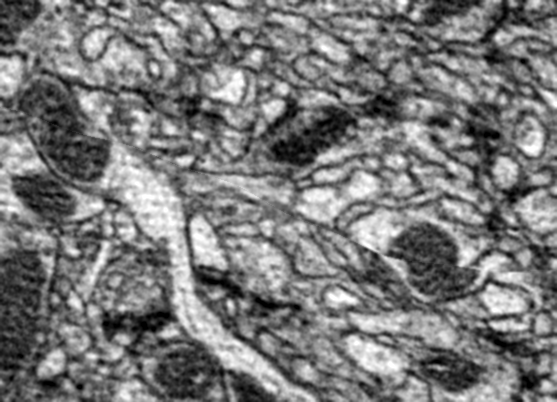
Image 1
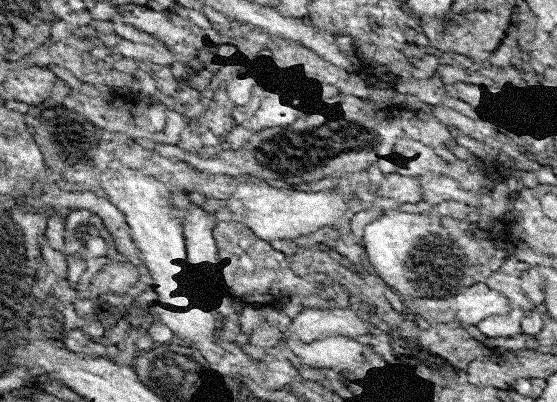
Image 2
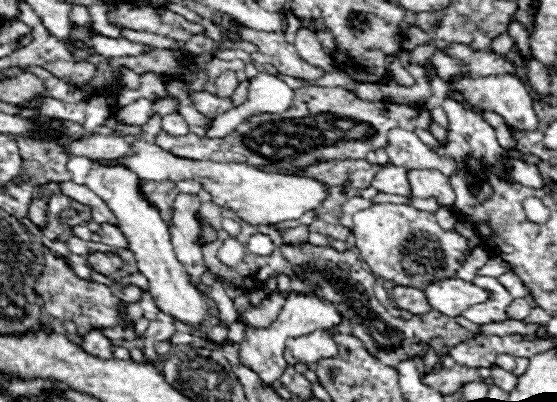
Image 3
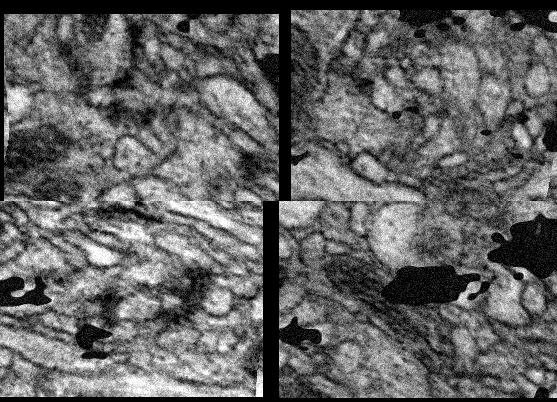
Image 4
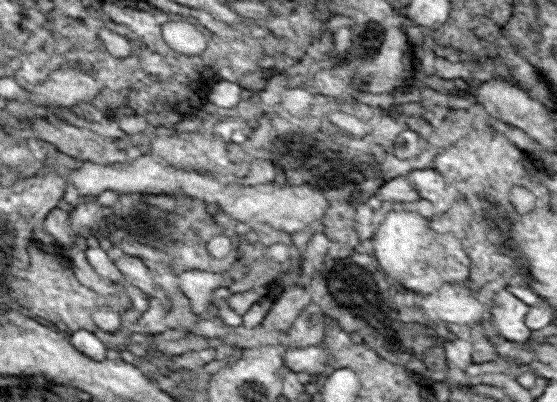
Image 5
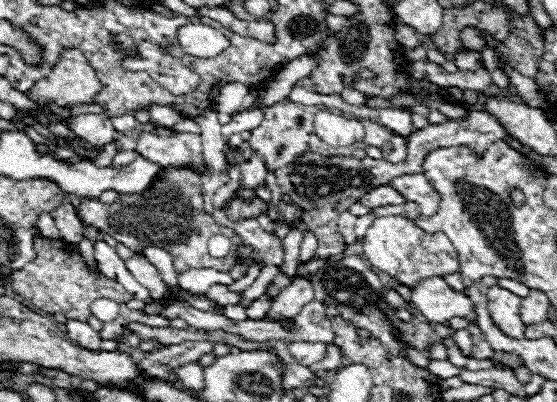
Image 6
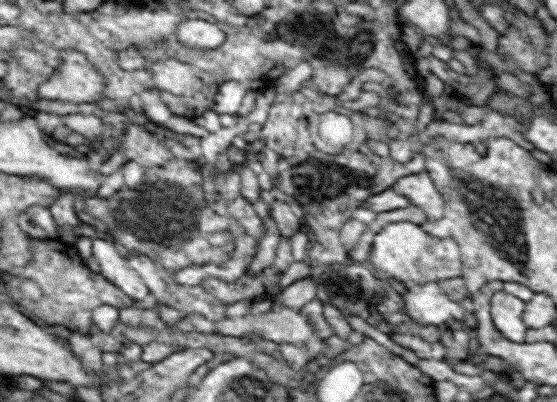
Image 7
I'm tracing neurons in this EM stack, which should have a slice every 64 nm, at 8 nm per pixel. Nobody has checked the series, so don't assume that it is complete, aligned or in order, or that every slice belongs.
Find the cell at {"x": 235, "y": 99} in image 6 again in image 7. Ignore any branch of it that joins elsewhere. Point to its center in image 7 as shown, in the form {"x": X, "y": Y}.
{"x": 228, "y": 100}

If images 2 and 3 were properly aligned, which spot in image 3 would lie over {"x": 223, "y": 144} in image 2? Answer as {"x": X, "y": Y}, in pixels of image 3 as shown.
{"x": 208, "y": 131}

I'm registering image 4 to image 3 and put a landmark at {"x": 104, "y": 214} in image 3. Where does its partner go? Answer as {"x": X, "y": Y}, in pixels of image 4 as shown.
{"x": 418, "y": 47}

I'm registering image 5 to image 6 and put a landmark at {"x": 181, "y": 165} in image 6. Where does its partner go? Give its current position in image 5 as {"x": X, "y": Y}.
{"x": 184, "y": 166}

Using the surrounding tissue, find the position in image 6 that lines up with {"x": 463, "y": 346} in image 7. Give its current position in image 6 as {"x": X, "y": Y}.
{"x": 466, "y": 343}

